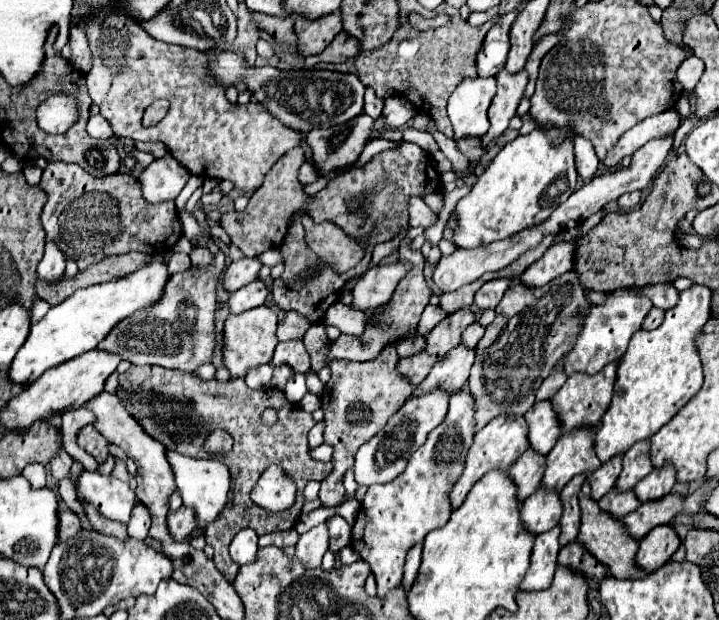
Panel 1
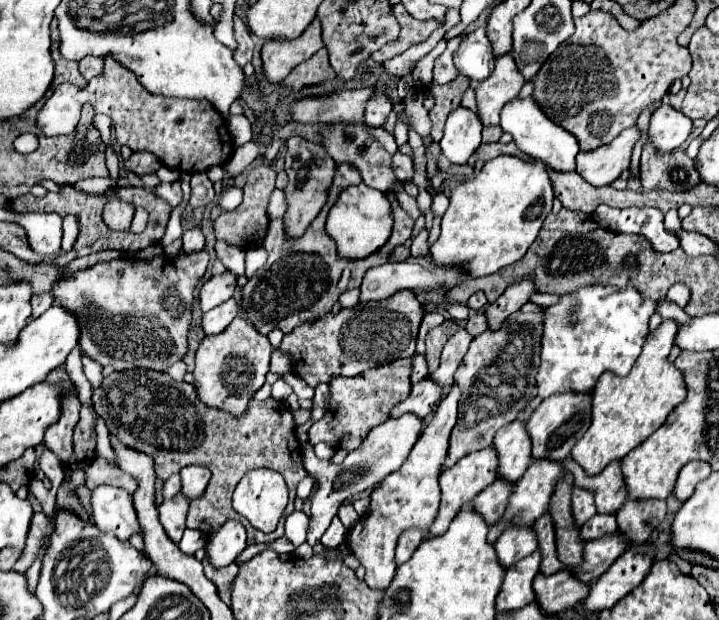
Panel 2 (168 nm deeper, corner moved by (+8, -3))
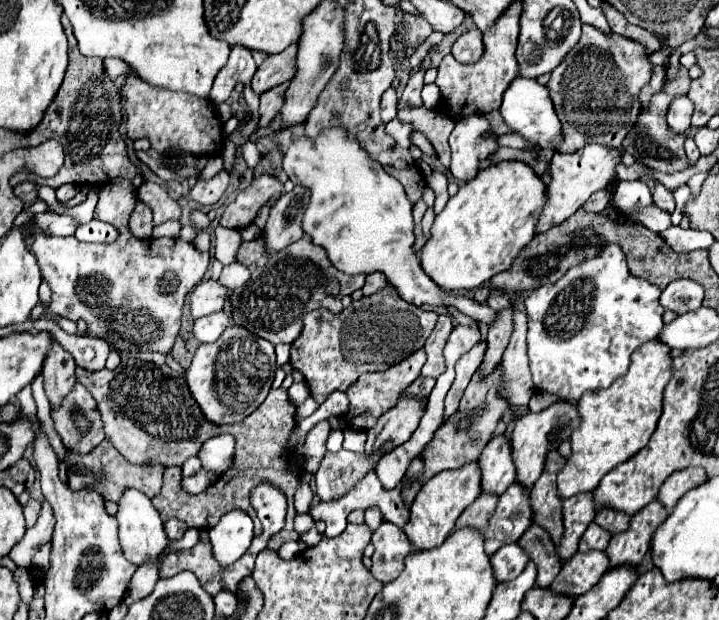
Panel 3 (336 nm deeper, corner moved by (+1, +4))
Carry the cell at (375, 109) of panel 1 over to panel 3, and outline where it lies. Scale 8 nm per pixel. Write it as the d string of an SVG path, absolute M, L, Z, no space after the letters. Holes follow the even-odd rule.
M389 88L381 96L381 120L387 124L395 116L397 116L397 96L395 96L395 88Z

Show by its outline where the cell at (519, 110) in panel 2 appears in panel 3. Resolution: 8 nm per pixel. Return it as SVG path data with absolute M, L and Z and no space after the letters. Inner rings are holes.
M519 76L519 80L513 80L513 84L507 88L505 96L503 96L503 104L501 104L501 116L507 122L507 126L521 134L525 140L529 140L531 144L535 144L537 148L553 148L557 150L563 142L563 128L561 122L553 110L551 98L549 98L549 90L547 86L537 84L537 80L531 78L523 78Z

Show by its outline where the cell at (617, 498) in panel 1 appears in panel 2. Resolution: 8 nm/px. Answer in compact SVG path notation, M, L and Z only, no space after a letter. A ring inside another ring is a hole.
M594 515L588 523L582 525L580 529L580 539L582 541L594 541L600 539L608 533L616 531L616 517L614 515Z

